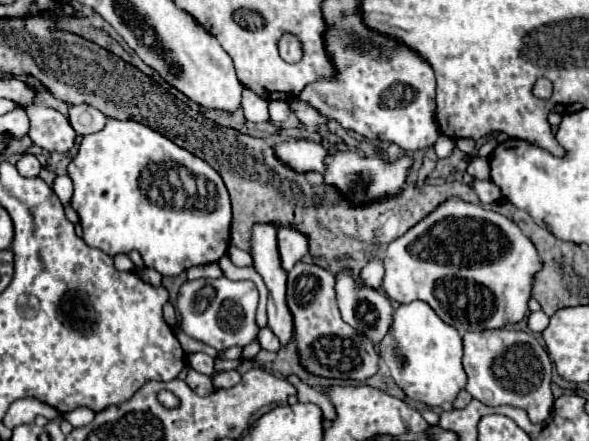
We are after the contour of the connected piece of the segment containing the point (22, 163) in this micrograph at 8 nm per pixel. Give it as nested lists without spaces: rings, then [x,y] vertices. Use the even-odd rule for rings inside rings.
[[[22,154],[22,158],[16,162],[16,168],[18,168],[18,172],[20,172],[20,176],[28,176],[28,178],[32,178],[32,176],[38,176],[38,172],[40,172],[40,162],[36,160],[36,156],[32,156],[32,154]]]

